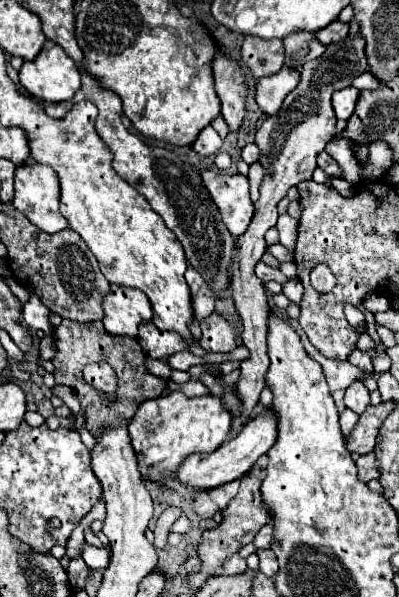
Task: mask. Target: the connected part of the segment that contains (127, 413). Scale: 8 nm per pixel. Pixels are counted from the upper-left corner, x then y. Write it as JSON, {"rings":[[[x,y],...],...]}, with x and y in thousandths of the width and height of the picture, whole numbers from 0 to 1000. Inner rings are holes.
{"rings":[[[155,536],[155,543],[135,553],[135,573],[140,573],[140,596],[130,610],[140,613],[140,643],[175,647],[180,657],[195,663],[206,687],[216,690],[216,717],[221,724],[246,734],[266,714],[286,714],[301,704],[326,704],[346,680],[366,670],[396,667],[411,657],[416,637],[391,633],[366,623],[361,613],[361,590],[346,580],[341,566],[316,566],[316,563],[281,563],[261,553],[256,539],[226,539],[226,543],[195,543],[175,536]],[[226,606],[271,606],[291,626],[296,626],[296,663],[286,680],[266,680],[261,667],[236,657],[206,633],[206,616]]]}

